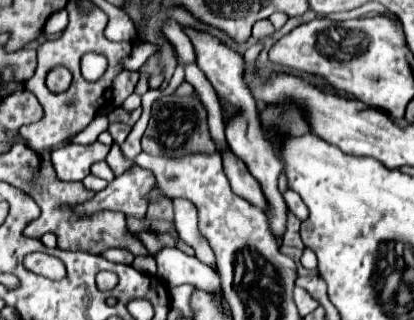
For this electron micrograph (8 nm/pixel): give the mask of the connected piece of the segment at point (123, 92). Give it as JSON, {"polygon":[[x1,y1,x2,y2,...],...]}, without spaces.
{"polygon":[[129,70,119,72,113,82,113,104,121,106,123,100,133,94,137,82,139,82,139,72,129,72]]}

